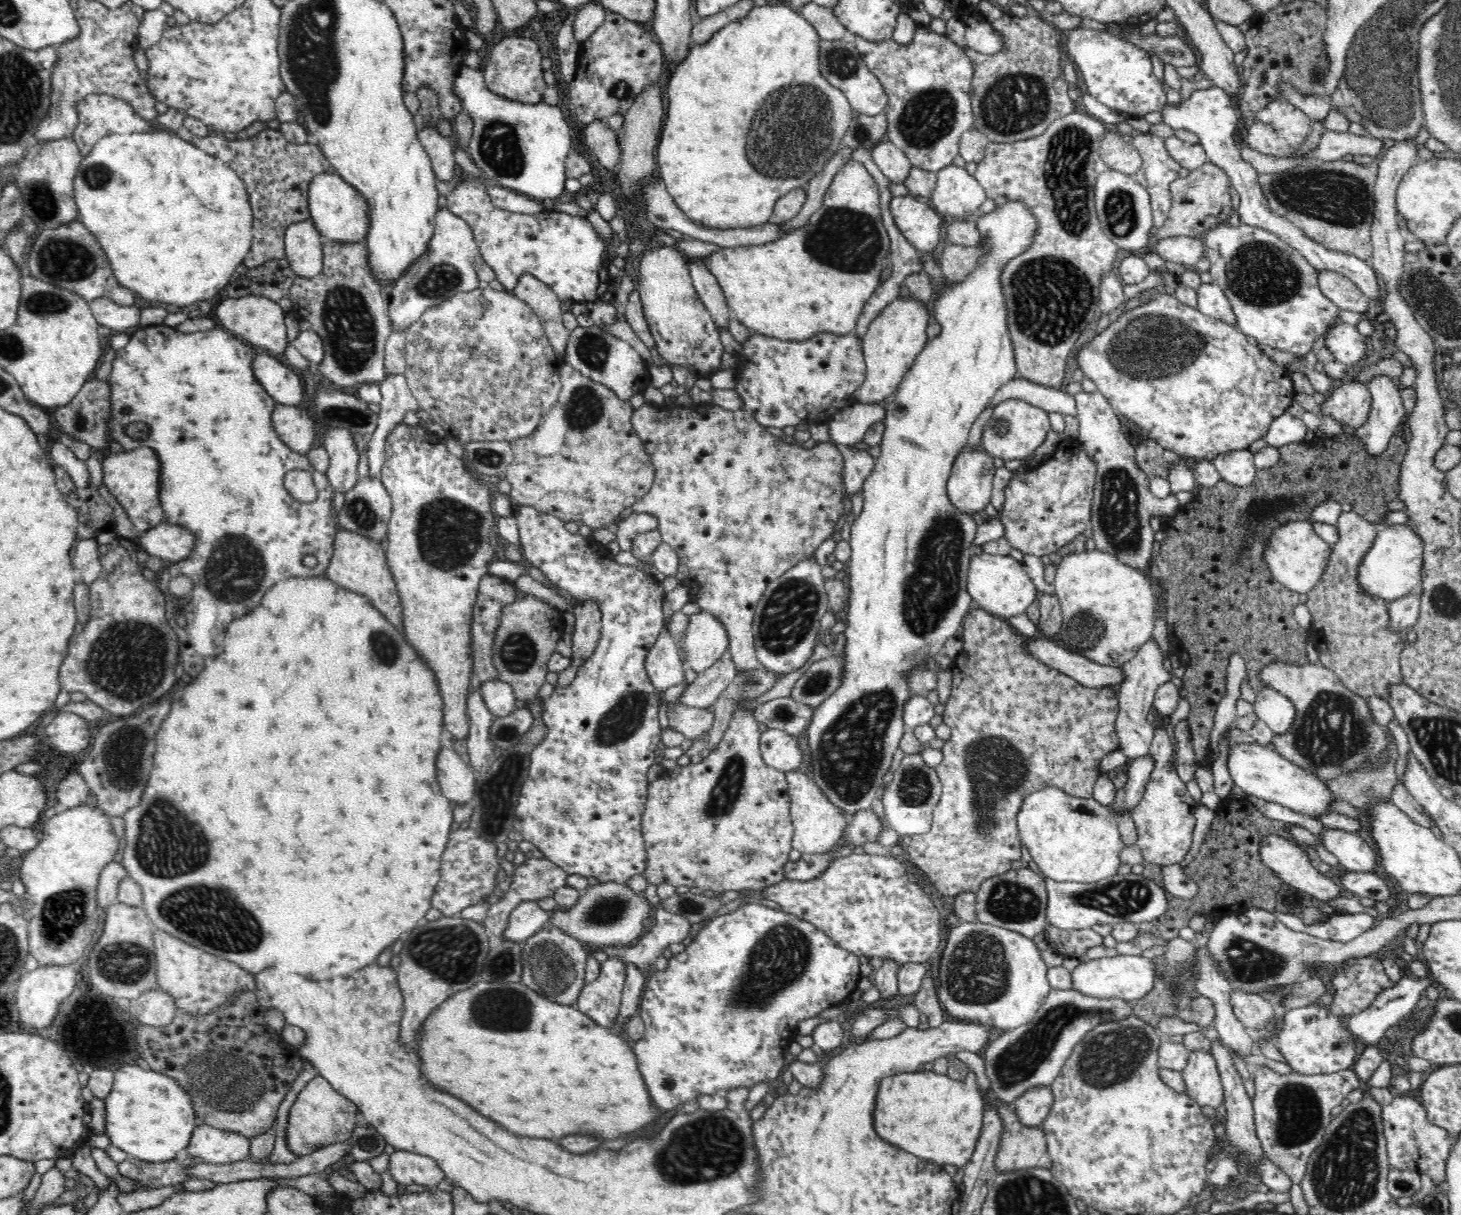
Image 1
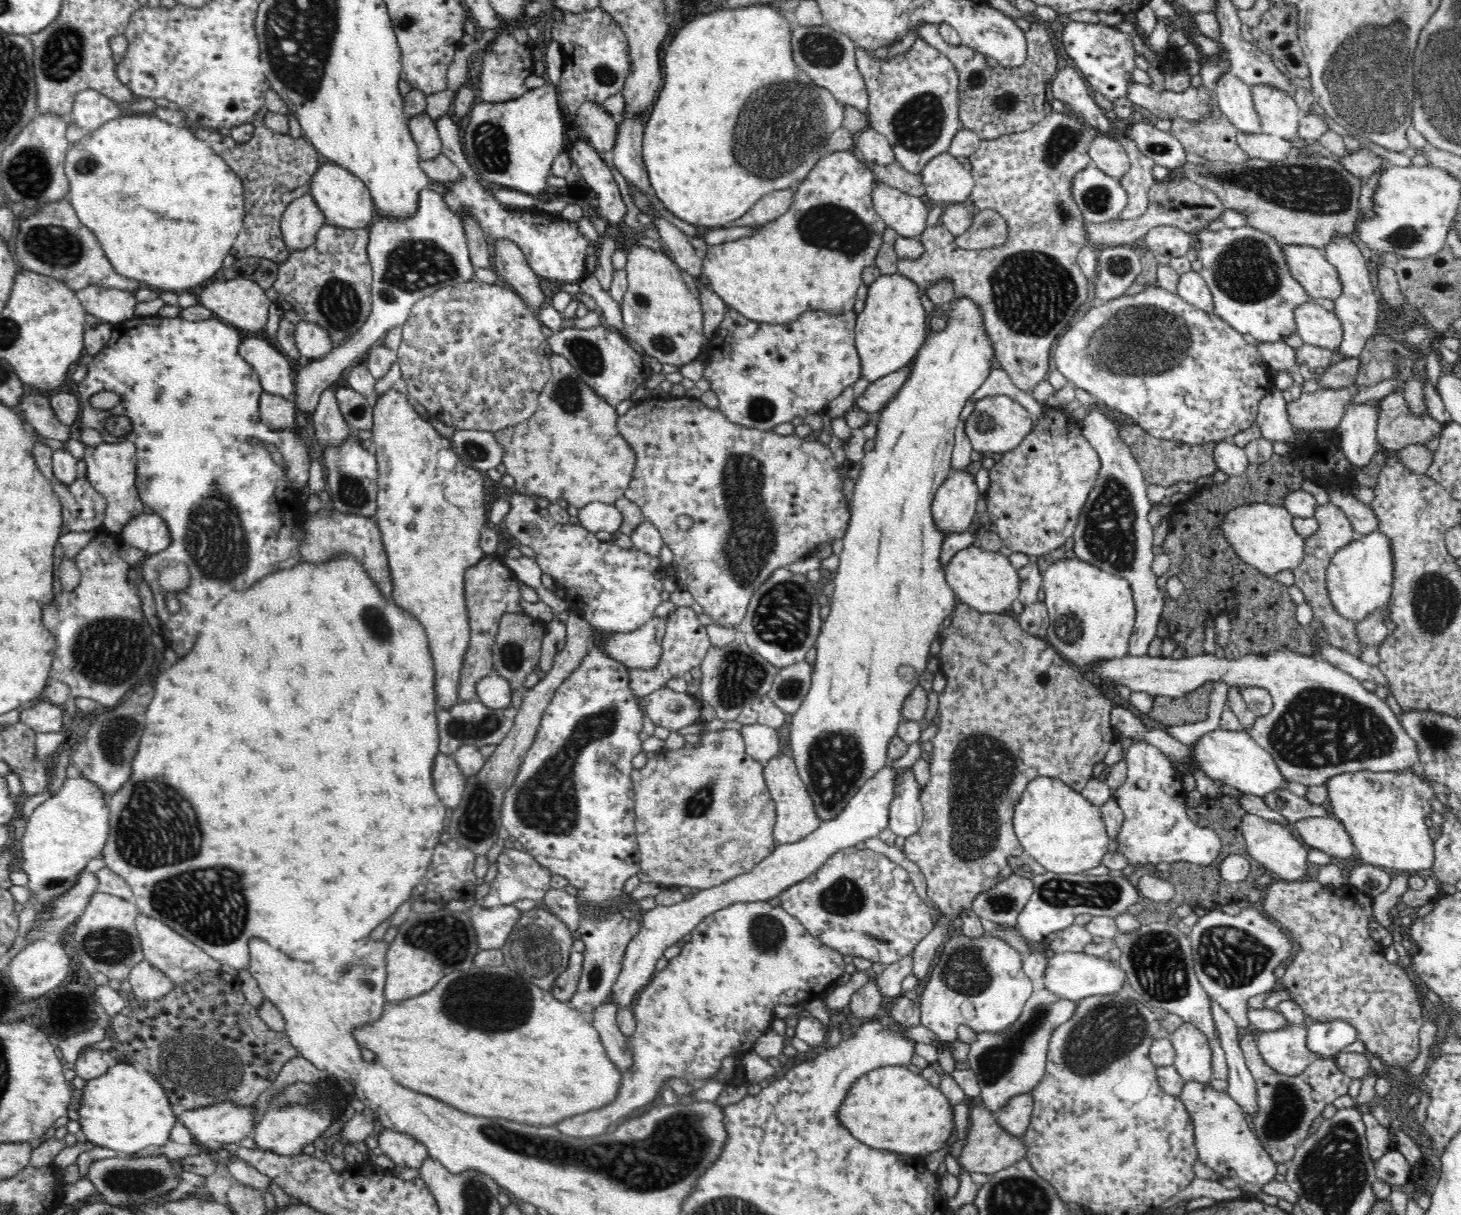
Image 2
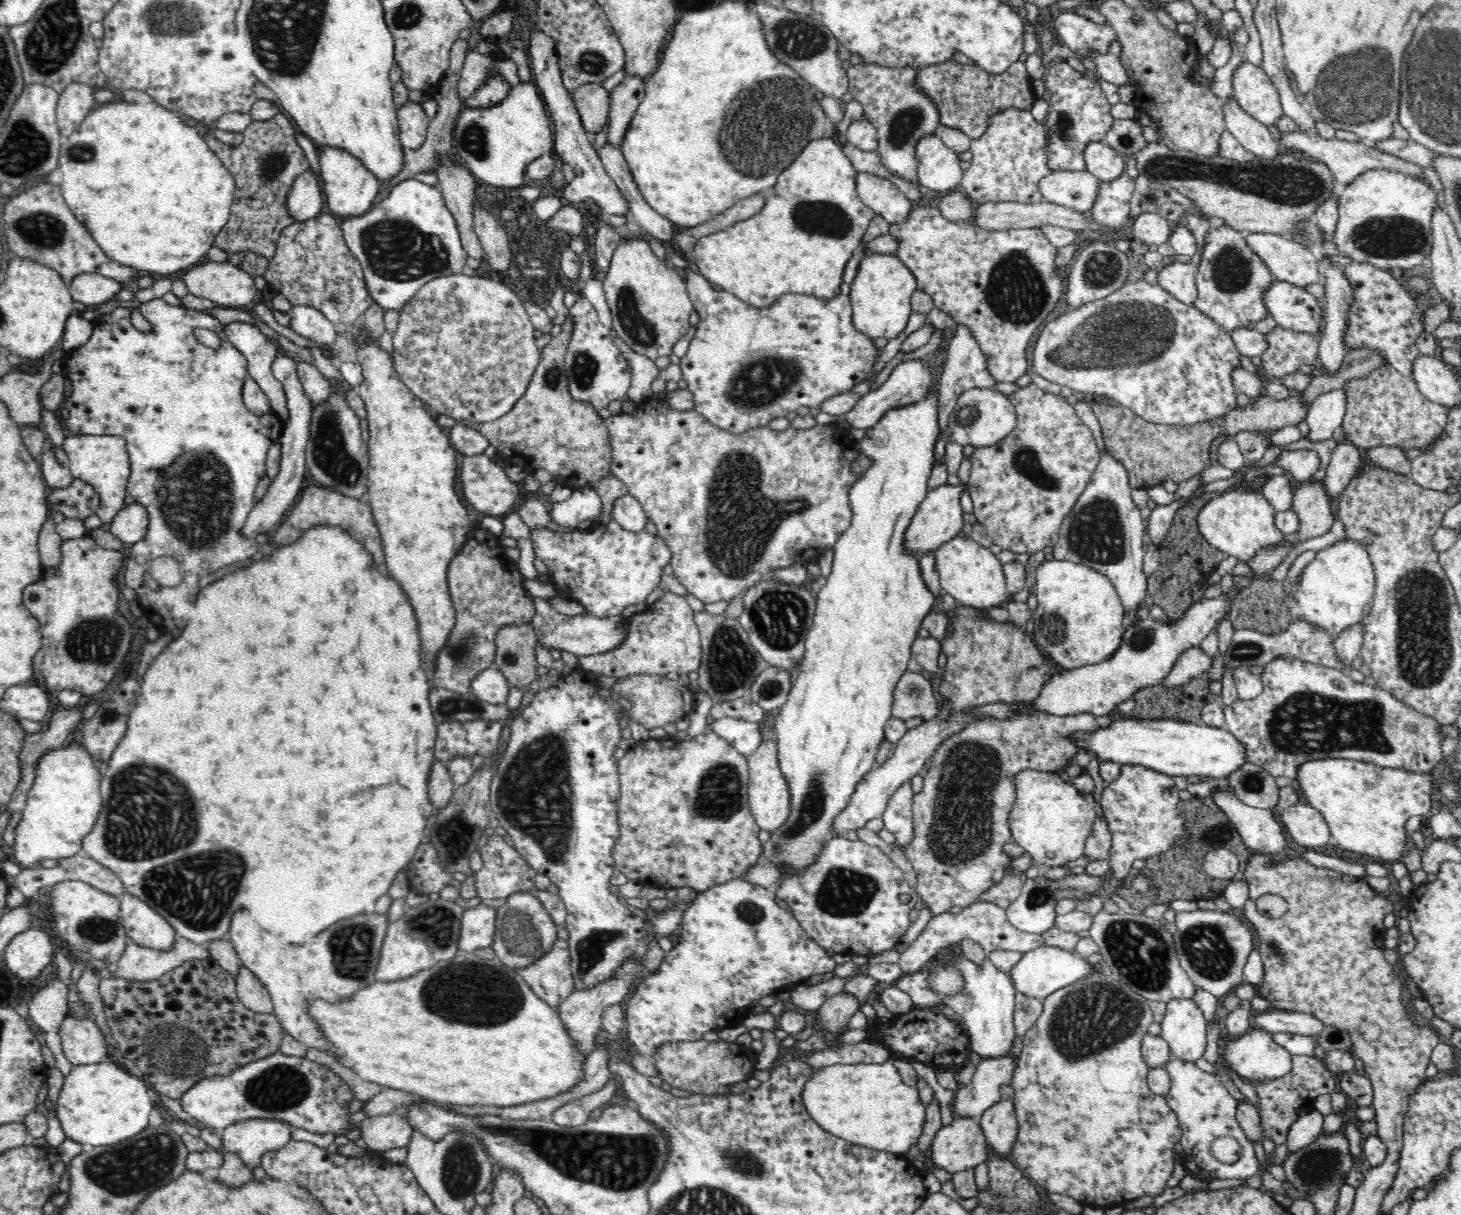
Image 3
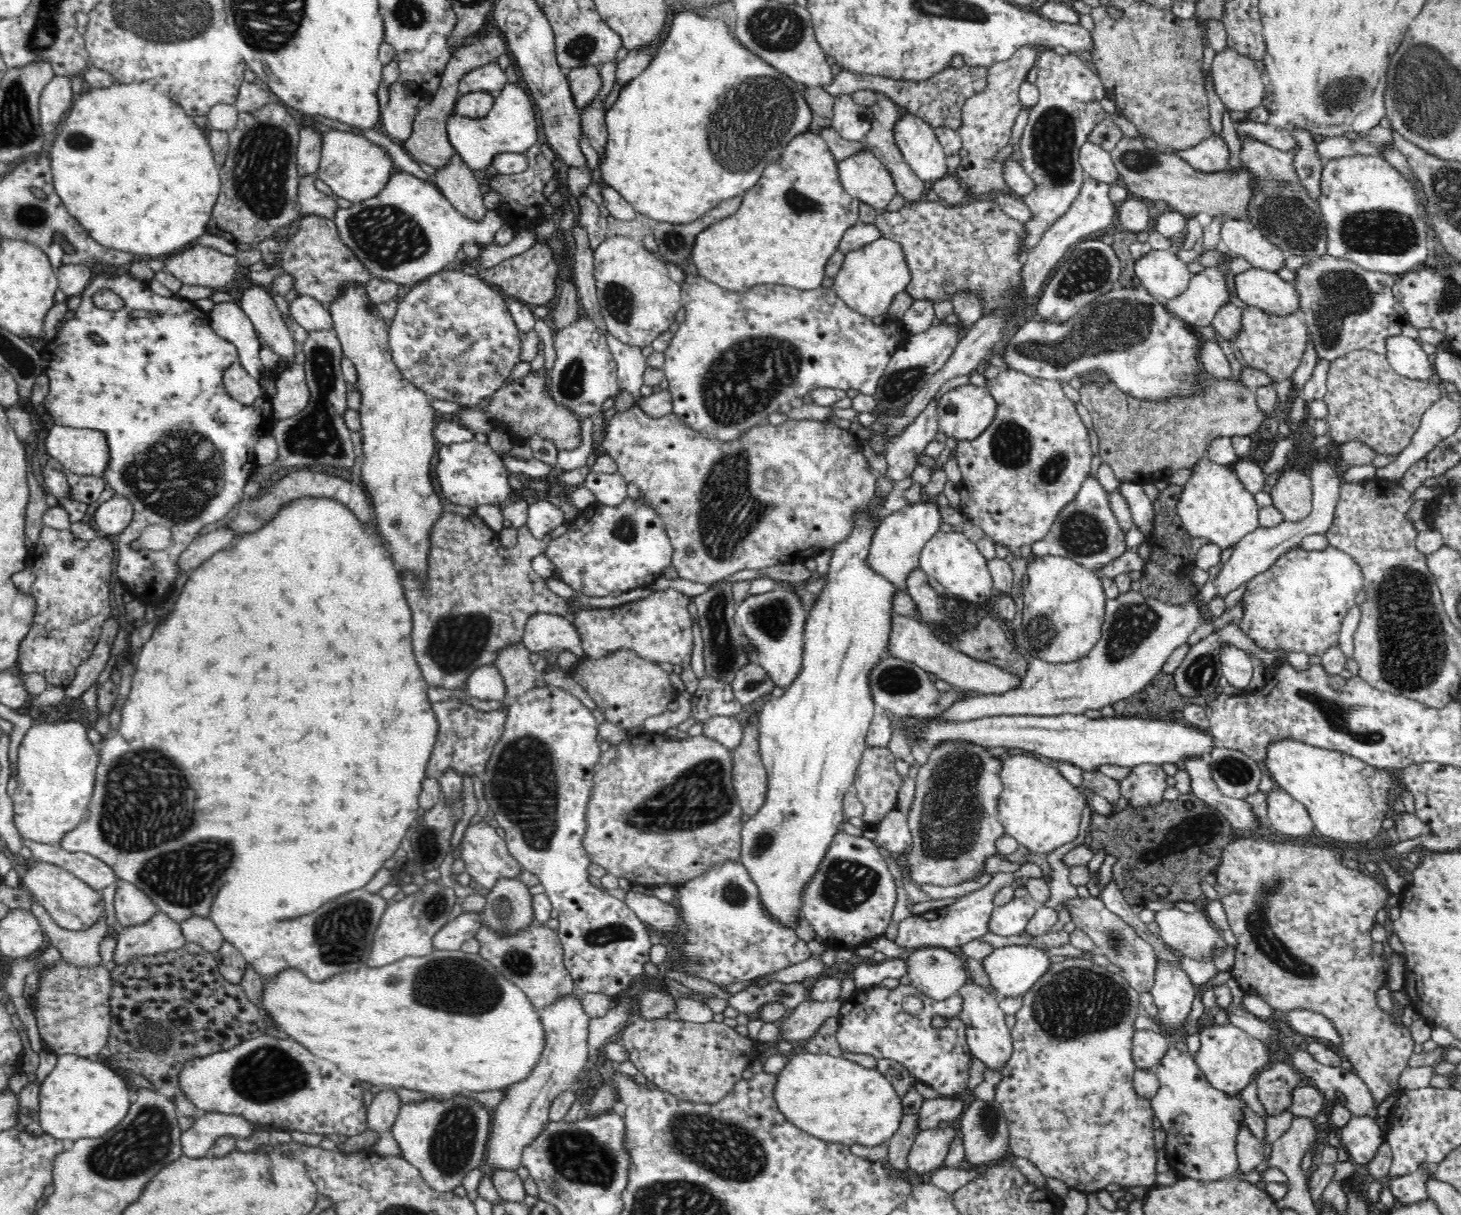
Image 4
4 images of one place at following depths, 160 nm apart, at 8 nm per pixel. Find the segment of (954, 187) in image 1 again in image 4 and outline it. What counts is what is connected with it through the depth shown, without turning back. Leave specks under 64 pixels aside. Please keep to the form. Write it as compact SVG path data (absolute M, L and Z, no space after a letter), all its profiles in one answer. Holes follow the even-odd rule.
M906 114L895 122L894 142L898 143L900 154L912 167L914 174L924 182L935 182L946 178L949 173L944 149L924 120L918 116Z

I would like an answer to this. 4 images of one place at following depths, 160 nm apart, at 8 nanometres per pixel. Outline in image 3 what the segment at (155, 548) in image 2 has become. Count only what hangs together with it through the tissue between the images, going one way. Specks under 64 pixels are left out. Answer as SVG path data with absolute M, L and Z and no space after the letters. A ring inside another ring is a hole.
M126 504L110 520L110 532L127 546L142 541L147 536L148 514L141 504Z

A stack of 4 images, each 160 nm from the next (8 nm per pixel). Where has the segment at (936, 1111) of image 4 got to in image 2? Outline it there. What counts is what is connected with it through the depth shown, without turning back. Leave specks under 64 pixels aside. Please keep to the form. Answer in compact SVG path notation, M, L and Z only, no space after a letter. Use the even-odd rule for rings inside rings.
M1035 981L1032 996L1028 998L1028 1002L1024 1004L1022 1014L1010 1028L1000 1032L977 1034L976 1041L970 1044L968 1062L972 1072L976 1074L981 1089L978 1094L982 1098L984 1108L993 1112L1004 1108L1010 1098L1029 1094L1043 1080L1044 1072L1042 1070L1046 1068L1047 1046L1050 1043L1050 1038L1053 1036L1055 1029L1058 1029L1062 1024L1070 1021L1071 1017L1074 1017L1075 1008L1075 1001L1058 997L1052 991L1046 990L1041 981Z

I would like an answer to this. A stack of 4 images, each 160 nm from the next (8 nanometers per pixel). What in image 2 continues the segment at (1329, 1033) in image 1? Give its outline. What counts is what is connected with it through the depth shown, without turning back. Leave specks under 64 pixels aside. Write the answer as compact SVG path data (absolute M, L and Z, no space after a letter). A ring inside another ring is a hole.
M1289 1000L1287 1003L1279 1003L1277 1010L1286 1018L1288 1026L1282 1030L1256 1032L1256 1048L1259 1049L1259 1055L1263 1057L1263 1062L1272 1072L1284 1076L1299 1076L1305 1070L1304 1068L1308 1068L1312 1060L1320 1060L1323 1057L1308 1049L1307 1033L1310 1020L1300 1005Z

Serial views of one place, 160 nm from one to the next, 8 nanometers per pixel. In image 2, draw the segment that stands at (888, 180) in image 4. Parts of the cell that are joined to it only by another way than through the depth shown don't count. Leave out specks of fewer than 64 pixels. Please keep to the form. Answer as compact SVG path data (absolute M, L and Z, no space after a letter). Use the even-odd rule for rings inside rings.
M882 183L875 184L871 190L871 202L887 226L896 230L899 236L920 241L920 234L926 230L928 214L928 208L920 197L905 194Z

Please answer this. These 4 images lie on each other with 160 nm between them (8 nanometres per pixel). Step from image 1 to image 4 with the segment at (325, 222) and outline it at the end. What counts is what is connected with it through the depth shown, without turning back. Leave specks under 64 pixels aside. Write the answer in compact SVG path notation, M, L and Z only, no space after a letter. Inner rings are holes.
M330 130L323 132L321 139L320 162L316 175L332 189L336 198L358 203L376 197L382 188L386 187L393 175L394 164L382 148L378 148L375 143L372 144L364 136L352 132Z

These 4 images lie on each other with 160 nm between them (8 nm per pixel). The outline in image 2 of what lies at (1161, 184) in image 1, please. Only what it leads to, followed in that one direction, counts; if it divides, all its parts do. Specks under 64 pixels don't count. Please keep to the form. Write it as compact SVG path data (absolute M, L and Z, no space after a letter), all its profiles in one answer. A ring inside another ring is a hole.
M1124 134L1115 138L1127 150L1130 157L1130 170L1119 178L1120 185L1126 190L1128 201L1120 218L1132 220L1142 216L1148 208L1149 189L1158 182L1152 173L1152 166L1156 166L1156 162L1148 155L1142 154L1132 137Z

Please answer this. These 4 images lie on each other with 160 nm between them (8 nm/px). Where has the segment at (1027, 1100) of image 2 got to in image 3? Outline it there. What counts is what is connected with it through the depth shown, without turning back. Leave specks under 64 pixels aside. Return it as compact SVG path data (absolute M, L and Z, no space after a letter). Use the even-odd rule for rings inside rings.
M1002 1098L979 1117L983 1138L994 1156L1008 1157L1018 1136L1018 1119L1014 1116L1014 1103Z

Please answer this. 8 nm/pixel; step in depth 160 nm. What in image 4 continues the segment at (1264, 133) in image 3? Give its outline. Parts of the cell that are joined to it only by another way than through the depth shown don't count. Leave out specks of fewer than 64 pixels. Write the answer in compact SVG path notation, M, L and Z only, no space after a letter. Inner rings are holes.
M1244 137L1239 156L1246 171L1250 171L1251 188L1255 190L1246 212L1252 225L1288 255L1318 257L1326 253L1327 224L1319 203L1308 196L1298 178L1293 165L1295 155L1252 137Z

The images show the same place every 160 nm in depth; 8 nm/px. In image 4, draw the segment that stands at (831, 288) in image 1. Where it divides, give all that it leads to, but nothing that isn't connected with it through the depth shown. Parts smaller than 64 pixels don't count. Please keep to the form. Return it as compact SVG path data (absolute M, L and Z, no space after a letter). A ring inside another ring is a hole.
M817 132L794 136L778 160L766 164L759 182L742 194L738 212L698 233L691 250L698 274L732 292L742 292L754 284L781 284L800 290L820 288L826 276L826 262L838 250L842 234L858 224L860 216L860 201L844 191L836 162Z

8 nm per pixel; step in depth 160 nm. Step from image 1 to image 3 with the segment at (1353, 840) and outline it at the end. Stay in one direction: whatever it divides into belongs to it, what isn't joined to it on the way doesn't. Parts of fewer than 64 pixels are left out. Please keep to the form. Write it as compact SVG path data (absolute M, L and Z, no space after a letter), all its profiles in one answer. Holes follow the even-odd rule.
M1301 801L1296 806L1288 806L1288 808L1282 810L1280 818L1282 819L1284 830L1290 834L1296 844L1301 844L1308 848L1322 849L1324 846L1328 846L1328 842L1330 842L1330 827L1323 820L1322 814L1315 808L1310 808L1310 805Z

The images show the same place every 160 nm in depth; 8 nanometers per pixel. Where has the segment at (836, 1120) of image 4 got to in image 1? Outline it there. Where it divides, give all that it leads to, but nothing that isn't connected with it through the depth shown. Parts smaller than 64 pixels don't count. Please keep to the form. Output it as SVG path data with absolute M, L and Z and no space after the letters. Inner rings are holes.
M970 1069L962 1082L933 1071L898 1073L880 1081L875 1091L871 1122L878 1138L888 1144L940 1166L952 1164L962 1169L974 1155L980 1136L986 1110L984 1095L985 1092L977 1086L976 1075Z

